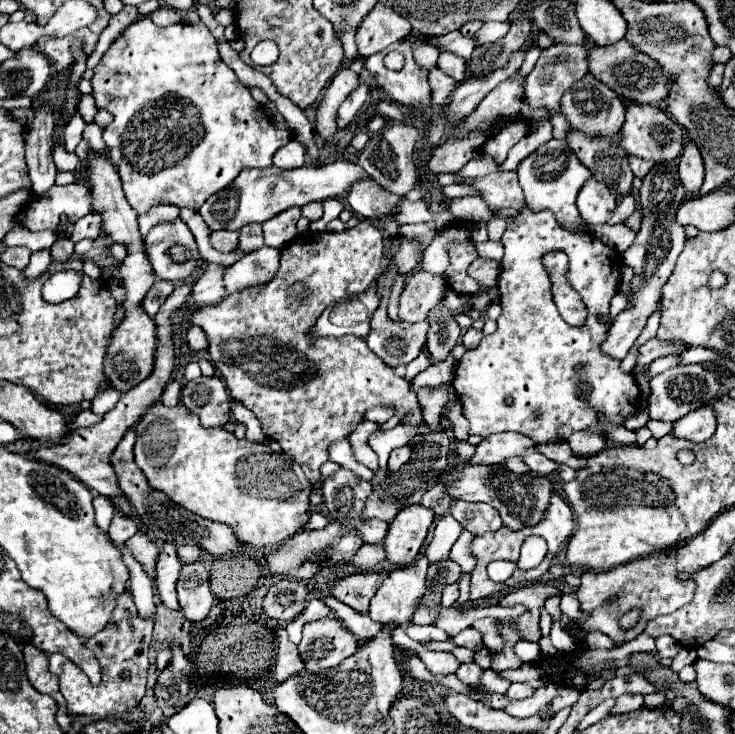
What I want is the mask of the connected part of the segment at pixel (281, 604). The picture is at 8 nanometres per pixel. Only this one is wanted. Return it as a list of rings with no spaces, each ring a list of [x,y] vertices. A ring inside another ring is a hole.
[[[283,578],[267,590],[267,596],[263,600],[263,610],[267,612],[269,618],[289,622],[303,612],[307,596],[309,590],[305,584],[291,578]]]

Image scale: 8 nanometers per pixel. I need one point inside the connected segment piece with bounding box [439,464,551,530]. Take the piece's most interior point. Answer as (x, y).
(521, 499)

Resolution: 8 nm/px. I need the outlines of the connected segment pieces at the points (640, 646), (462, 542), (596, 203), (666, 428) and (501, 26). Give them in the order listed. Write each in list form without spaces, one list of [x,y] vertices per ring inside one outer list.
[[[639,634],[635,640],[627,642],[625,646],[627,646],[627,648],[631,648],[631,650],[637,650],[637,652],[649,652],[649,654],[657,654],[653,638],[651,638],[651,636],[647,636],[647,634]]]
[[[463,528],[463,532],[461,532],[459,540],[453,544],[451,556],[449,556],[453,562],[457,562],[457,564],[461,566],[463,574],[469,574],[469,572],[475,568],[475,564],[477,564],[477,560],[475,560],[475,558],[471,556],[471,552],[469,552],[471,540],[473,540],[473,534]]]
[[[591,178],[577,196],[577,208],[587,224],[607,224],[617,206],[617,194],[603,182]]]
[[[649,420],[647,428],[653,432],[653,438],[663,438],[665,434],[673,432],[673,422],[661,422],[661,420]]]
[[[487,21],[483,23],[483,26],[476,33],[475,39],[478,44],[488,44],[497,41],[507,34],[509,31],[509,22],[496,22]]]

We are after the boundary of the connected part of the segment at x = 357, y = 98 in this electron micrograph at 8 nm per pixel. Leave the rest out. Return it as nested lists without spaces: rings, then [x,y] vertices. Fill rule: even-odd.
[[[361,84],[361,86],[339,106],[339,110],[337,110],[337,128],[339,128],[339,130],[345,130],[349,124],[353,124],[357,112],[361,110],[361,106],[363,106],[365,100],[367,100],[367,92],[369,92],[369,88],[367,88],[365,84]]]

